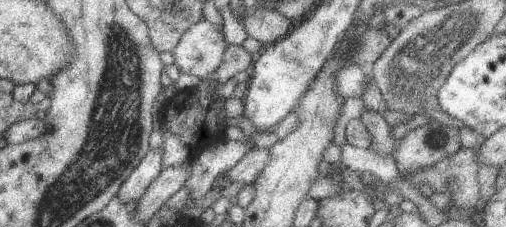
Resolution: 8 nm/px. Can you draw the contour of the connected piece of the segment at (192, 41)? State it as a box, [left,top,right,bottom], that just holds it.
[172,19,230,80]

